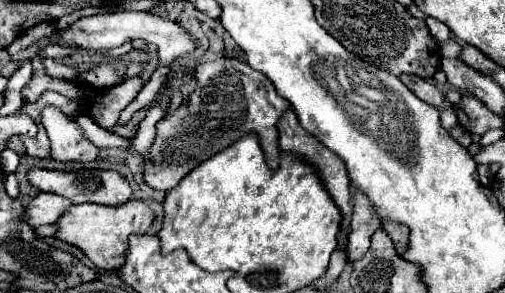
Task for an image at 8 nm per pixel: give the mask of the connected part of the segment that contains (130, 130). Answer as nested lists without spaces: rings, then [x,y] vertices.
[[[139,110],[139,112],[137,112],[133,118],[131,118],[131,122],[129,122],[127,126],[115,126],[115,128],[113,128],[113,132],[115,132],[115,134],[119,134],[119,136],[123,136],[123,138],[135,136],[139,122],[145,118],[145,112],[147,112],[147,110]]]

